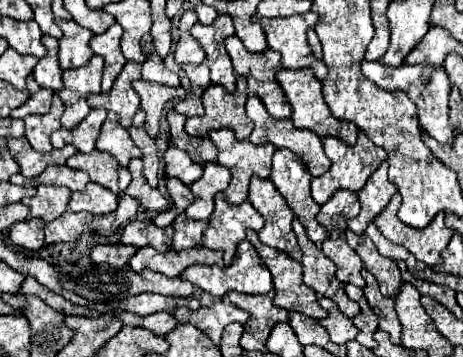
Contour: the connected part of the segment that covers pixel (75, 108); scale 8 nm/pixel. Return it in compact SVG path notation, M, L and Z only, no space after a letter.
M92 56L86 66L80 66L62 74L64 88L58 92L58 96L66 106L62 114L64 128L74 128L78 122L82 122L88 116L90 106L86 102L86 96L90 92L94 94L100 92L102 70L104 70L104 60L100 56Z

